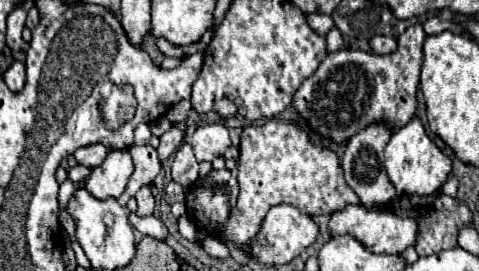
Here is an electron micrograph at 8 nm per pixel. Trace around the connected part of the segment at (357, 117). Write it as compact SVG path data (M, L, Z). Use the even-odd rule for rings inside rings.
M414 24L400 34L398 50L394 54L378 56L362 50L332 52L298 88L292 106L310 122L312 130L334 142L344 142L374 122L386 122L398 130L416 112L416 88L424 56L424 40L426 32L422 24Z

